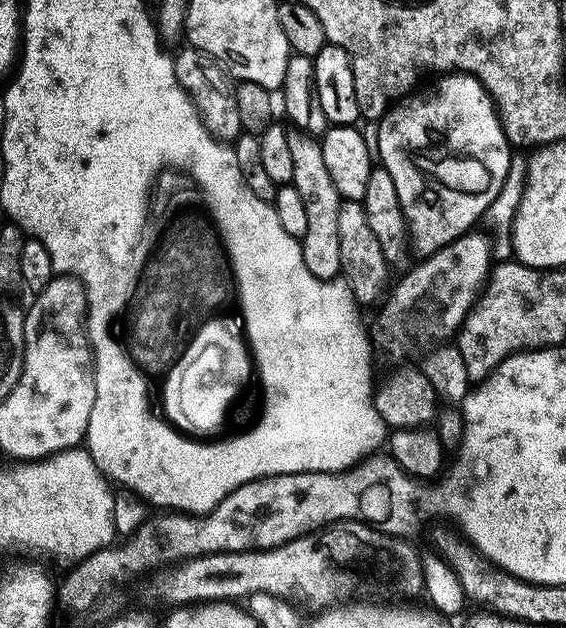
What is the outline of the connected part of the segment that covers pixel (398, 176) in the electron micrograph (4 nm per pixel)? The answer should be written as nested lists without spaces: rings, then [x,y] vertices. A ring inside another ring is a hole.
[[[446,72],[441,75],[431,86],[423,85],[406,95],[397,104],[391,105],[390,109],[377,119],[378,123],[378,149],[376,151],[377,161],[386,169],[388,176],[392,176],[392,181],[396,184],[396,196],[400,200],[400,208],[404,212],[406,221],[406,233],[409,245],[418,253],[418,256],[435,254],[440,248],[444,248],[452,240],[456,240],[461,234],[473,231],[474,226],[479,225],[480,219],[485,215],[488,204],[496,200],[500,188],[508,184],[506,178],[510,174],[510,153],[512,147],[510,141],[506,139],[506,133],[502,131],[502,122],[498,119],[498,112],[494,109],[494,102],[490,98],[490,93],[482,87],[480,80],[476,80],[470,74],[459,74],[457,72]]]

